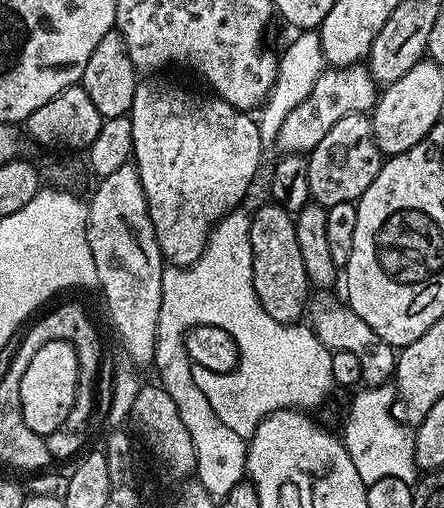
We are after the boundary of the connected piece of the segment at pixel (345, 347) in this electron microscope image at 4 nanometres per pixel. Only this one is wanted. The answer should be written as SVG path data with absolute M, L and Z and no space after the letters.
M315 293L309 303L308 325L310 329L332 352L335 350L352 352L352 356L356 356L356 360L360 360L362 382L367 387L387 385L394 376L395 347L380 340L380 336L376 336L376 332L372 332L372 328L368 328L368 324L364 324L364 320L360 320L360 316L356 316L356 312L352 312L349 304L338 306L337 300L329 298L326 294L329 293Z

